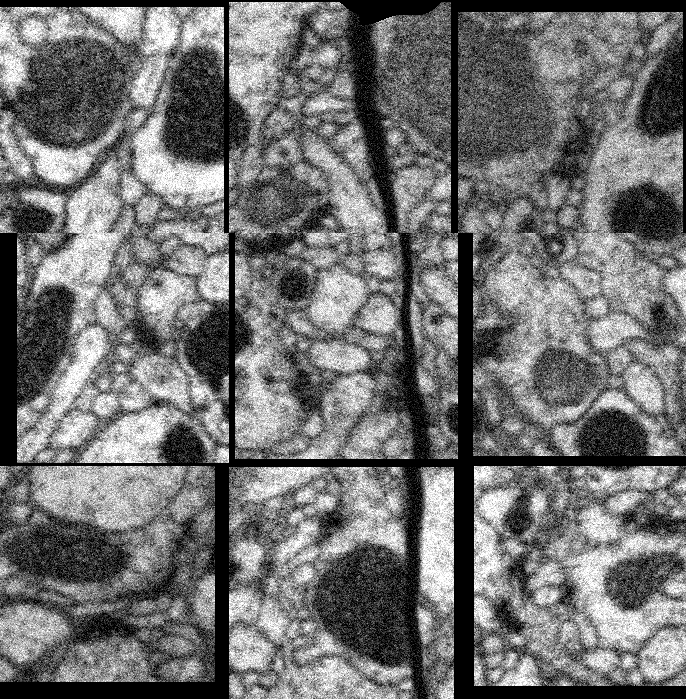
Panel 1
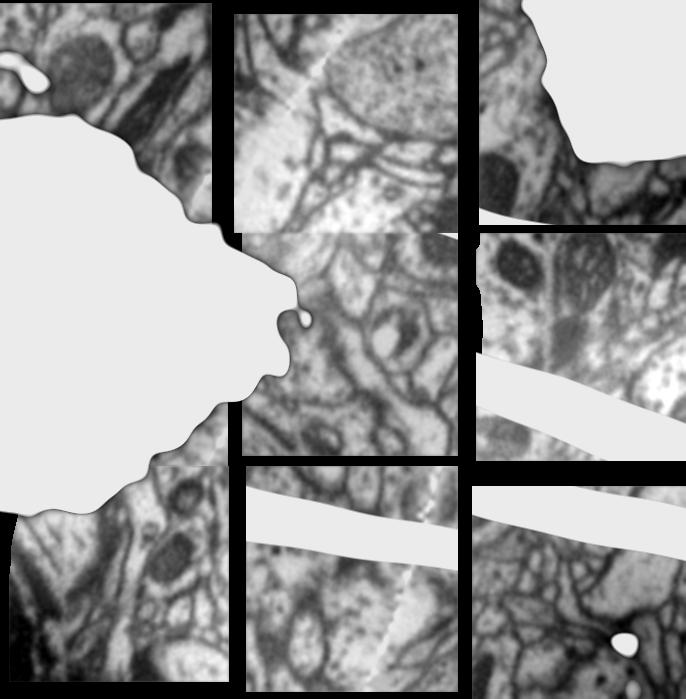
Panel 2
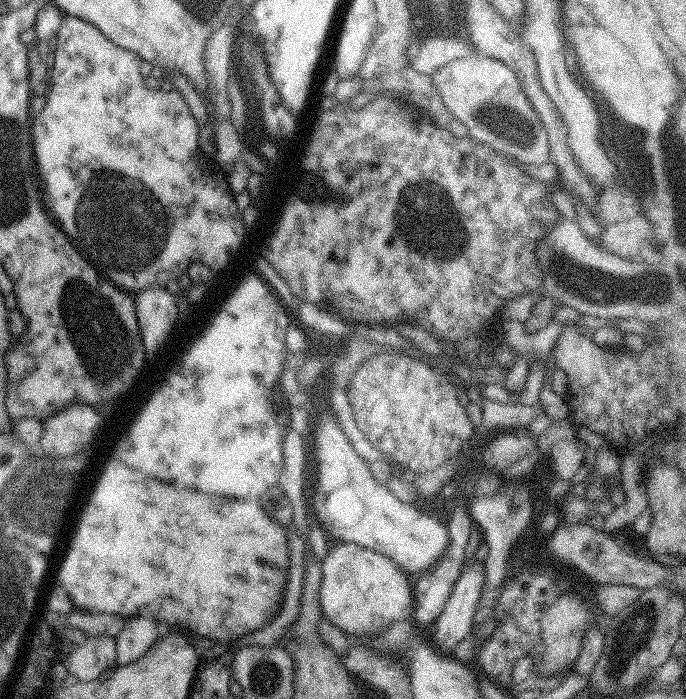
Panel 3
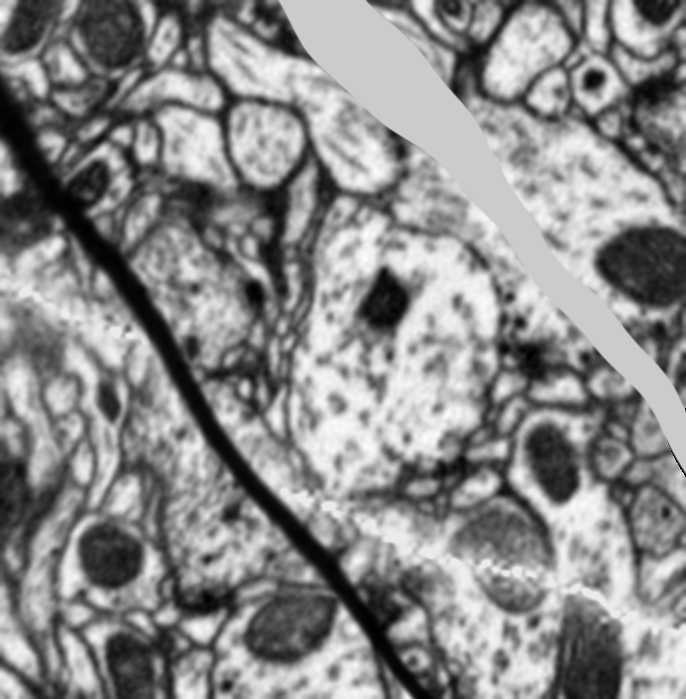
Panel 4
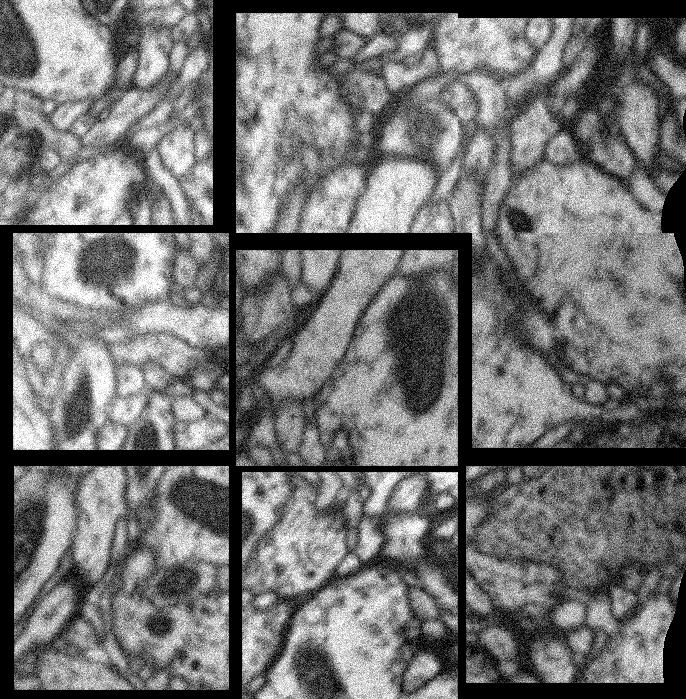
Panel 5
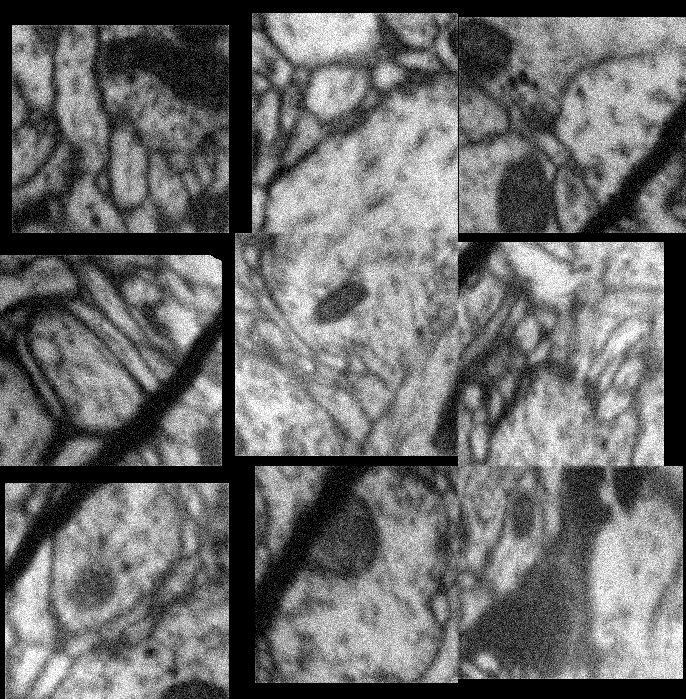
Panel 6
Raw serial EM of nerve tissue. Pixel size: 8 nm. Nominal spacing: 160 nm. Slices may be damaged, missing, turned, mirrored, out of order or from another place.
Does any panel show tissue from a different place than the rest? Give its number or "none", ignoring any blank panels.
1

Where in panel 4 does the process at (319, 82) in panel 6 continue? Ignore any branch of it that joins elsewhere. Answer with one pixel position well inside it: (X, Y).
(554, 96)

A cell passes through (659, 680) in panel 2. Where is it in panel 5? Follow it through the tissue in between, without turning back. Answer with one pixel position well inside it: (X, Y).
(292, 424)

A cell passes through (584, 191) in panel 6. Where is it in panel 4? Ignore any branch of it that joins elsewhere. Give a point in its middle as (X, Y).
(486, 483)

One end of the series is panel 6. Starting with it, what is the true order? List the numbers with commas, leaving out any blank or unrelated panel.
6, 3, 4, 5, 2

